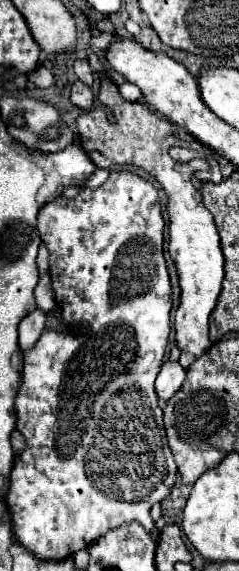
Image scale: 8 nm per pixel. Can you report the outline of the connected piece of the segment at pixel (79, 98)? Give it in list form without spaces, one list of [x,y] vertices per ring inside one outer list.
[[[76,81],[70,87],[70,101],[80,109],[90,109],[94,105],[94,93],[88,85],[84,85],[82,81]]]

